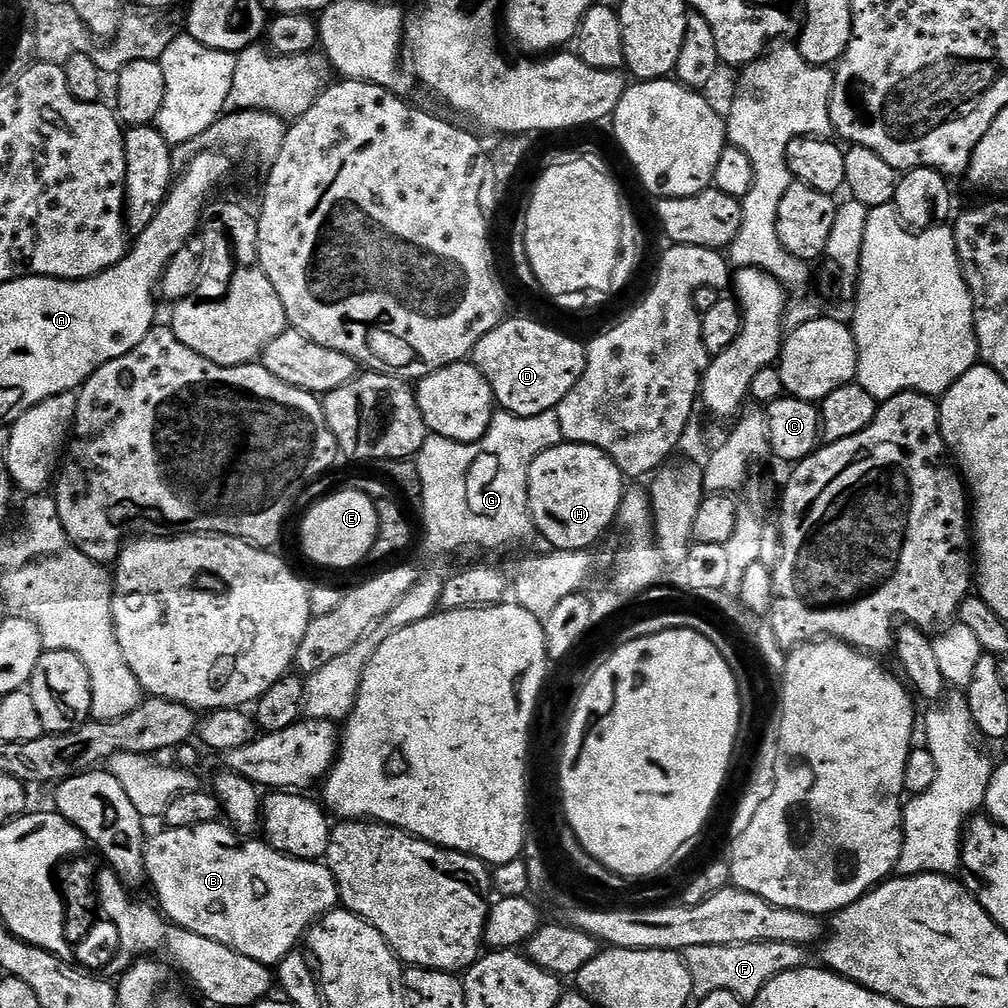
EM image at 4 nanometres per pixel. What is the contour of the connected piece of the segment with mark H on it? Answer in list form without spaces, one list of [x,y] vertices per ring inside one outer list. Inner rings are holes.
[[[561,442],[538,454],[528,471],[528,511],[537,533],[549,540],[553,549],[582,551],[591,549],[608,527],[617,523],[616,515],[626,489],[626,477],[620,467],[602,450],[589,444]]]

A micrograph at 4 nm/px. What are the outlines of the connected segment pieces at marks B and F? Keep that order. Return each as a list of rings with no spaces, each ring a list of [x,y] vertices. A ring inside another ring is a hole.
[[[217,822],[215,824],[203,824],[202,826],[190,826],[189,828],[170,828],[165,827],[164,832],[157,836],[149,835],[144,846],[144,876],[146,880],[152,883],[152,888],[156,891],[155,903],[159,911],[175,927],[184,928],[188,932],[198,934],[202,938],[210,938],[246,958],[254,958],[254,962],[262,962],[269,966],[279,964],[286,954],[290,954],[305,939],[309,928],[320,917],[327,915],[332,909],[337,907],[340,891],[336,885],[336,879],[331,870],[328,869],[327,863],[317,862],[315,860],[296,860],[293,856],[285,856],[283,852],[274,850],[271,844],[260,838],[241,838],[236,832],[233,832],[227,823]]]
[[[746,942],[730,946],[690,946],[682,955],[690,970],[692,995],[703,998],[718,990],[726,990],[745,1002],[751,1002],[778,974],[789,972],[805,963],[805,949],[786,942]]]

